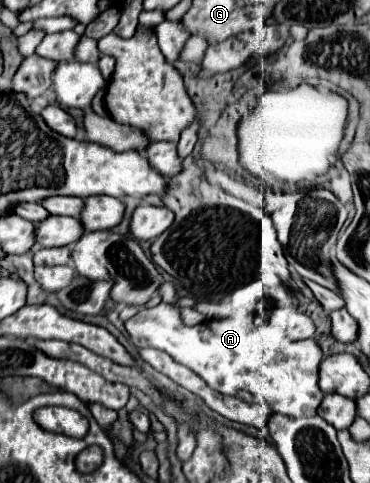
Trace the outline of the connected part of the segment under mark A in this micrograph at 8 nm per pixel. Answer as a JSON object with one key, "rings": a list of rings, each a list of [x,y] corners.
{"rings":[[[160,303],[150,309],[140,309],[132,319],[128,319],[126,331],[130,333],[130,341],[136,347],[154,347],[166,351],[174,357],[174,361],[194,369],[208,385],[224,395],[234,395],[250,403],[268,403],[274,413],[294,415],[294,417],[314,417],[318,413],[318,405],[324,399],[322,389],[318,387],[318,367],[324,359],[320,345],[316,339],[292,341],[286,335],[274,337],[272,331],[266,331],[264,325],[256,321],[256,313],[250,315],[234,315],[226,319],[206,319],[194,327],[182,323],[178,309]]]}

